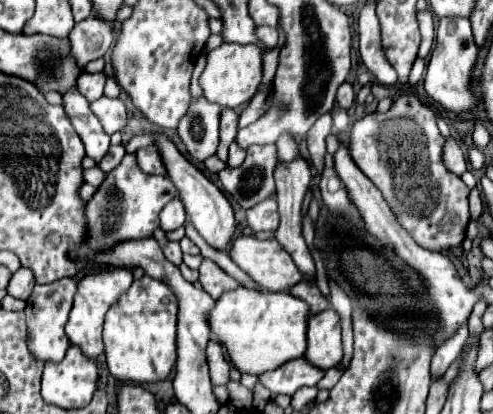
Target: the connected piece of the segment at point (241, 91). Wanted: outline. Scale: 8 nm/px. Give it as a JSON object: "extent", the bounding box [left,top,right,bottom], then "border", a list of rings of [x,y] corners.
{"extent":[200,42,262,110],"border":[[[224,42],[216,50],[208,52],[208,62],[200,76],[204,98],[208,102],[214,102],[214,104],[220,104],[222,108],[232,108],[232,110],[248,104],[254,98],[260,82],[262,82],[262,52],[256,44],[242,46],[234,42]]]}

